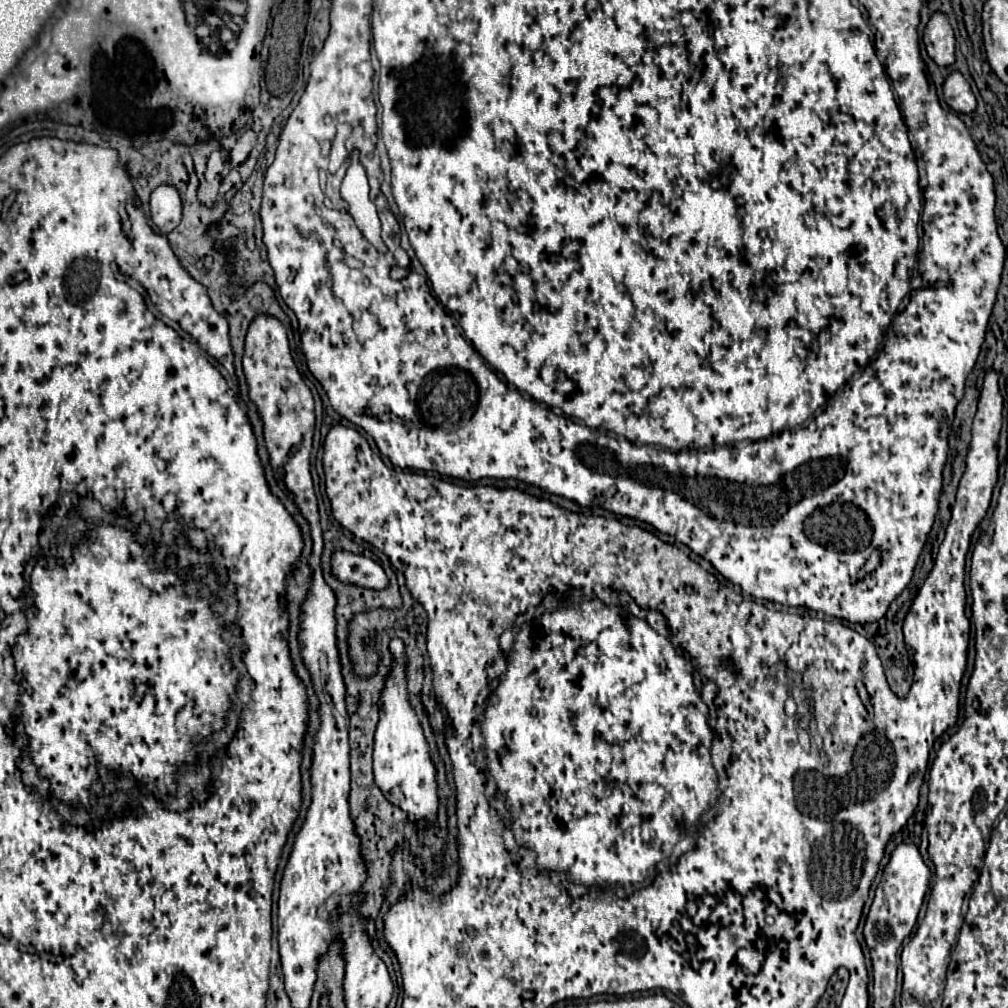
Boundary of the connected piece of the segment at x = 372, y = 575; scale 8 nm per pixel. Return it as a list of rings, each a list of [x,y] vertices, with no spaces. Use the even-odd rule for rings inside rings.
[[[337,551],[331,557],[331,565],[333,573],[341,581],[349,581],[367,589],[385,589],[389,585],[389,579],[381,565],[367,557],[353,555],[349,551]]]

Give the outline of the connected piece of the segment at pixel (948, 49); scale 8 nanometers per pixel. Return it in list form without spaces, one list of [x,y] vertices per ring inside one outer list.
[[[945,13],[931,15],[923,33],[923,43],[929,57],[939,67],[949,67],[955,63],[955,35]]]

